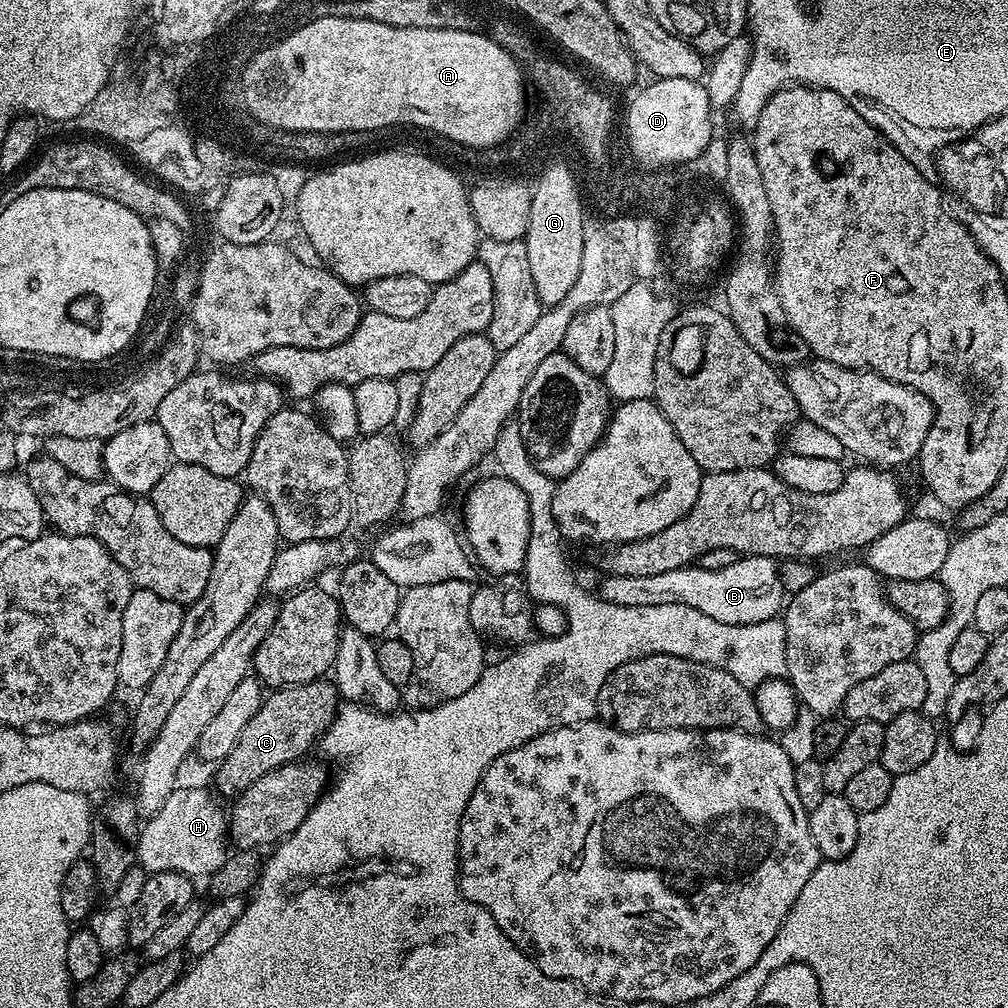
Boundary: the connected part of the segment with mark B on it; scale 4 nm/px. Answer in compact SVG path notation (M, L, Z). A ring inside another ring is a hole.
M745 555L733 560L736 560L733 564L724 564L721 568L689 566L678 570L665 570L662 574L645 574L642 578L605 575L598 589L598 595L601 600L614 606L670 606L671 604L694 606L696 610L702 610L702 614L710 614L710 618L727 624L757 624L777 619L786 604L784 584L780 581L779 570L776 569L777 561L770 556Z

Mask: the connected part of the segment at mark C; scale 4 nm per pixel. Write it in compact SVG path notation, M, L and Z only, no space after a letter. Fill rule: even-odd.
M328 678L269 691L258 714L246 722L246 730L242 730L242 738L238 738L234 750L230 750L228 757L217 767L220 769L216 772L215 791L235 798L258 782L262 774L307 757L304 755L317 747L320 737L336 720L341 707L342 697L335 683Z

